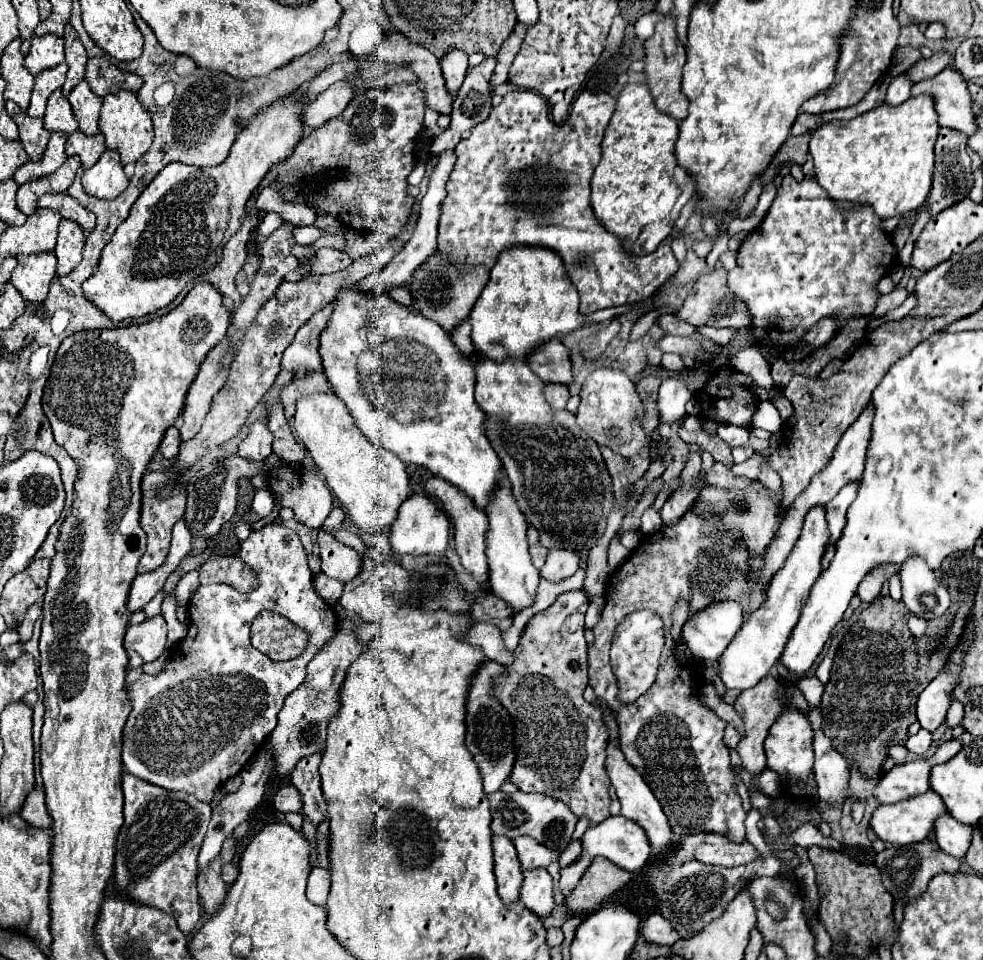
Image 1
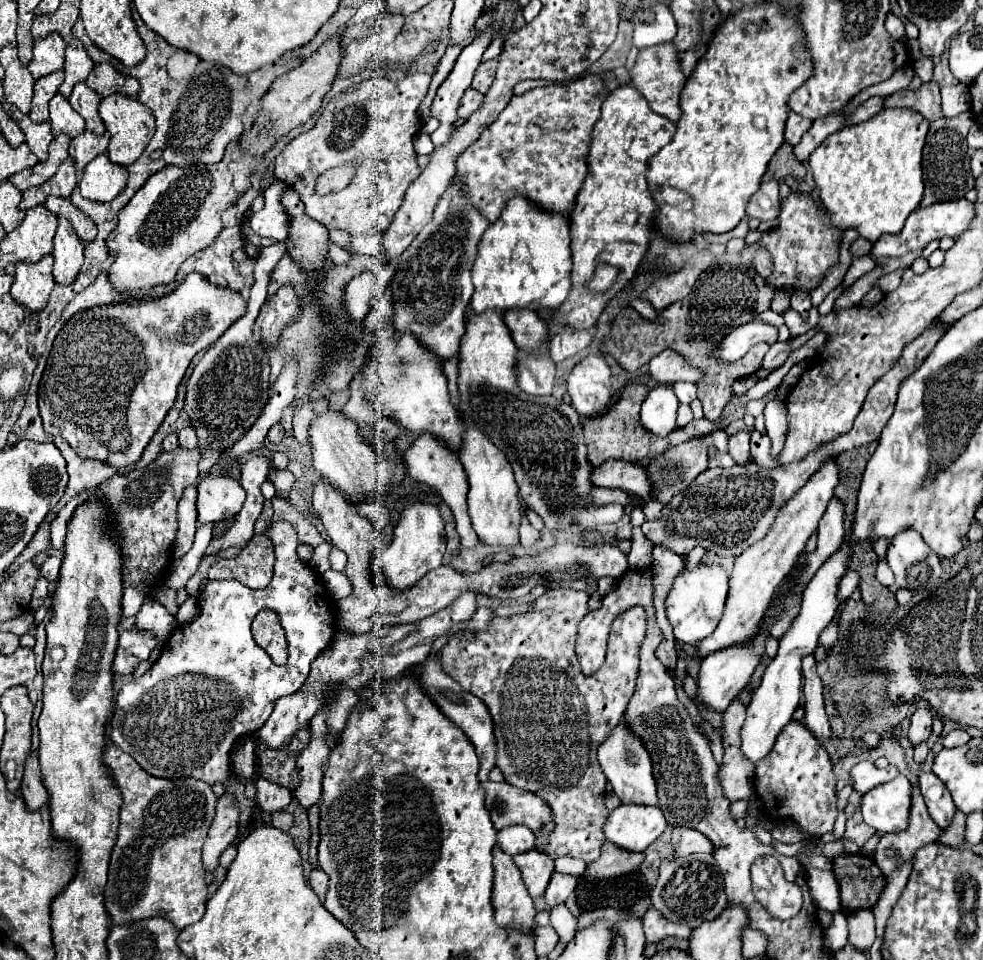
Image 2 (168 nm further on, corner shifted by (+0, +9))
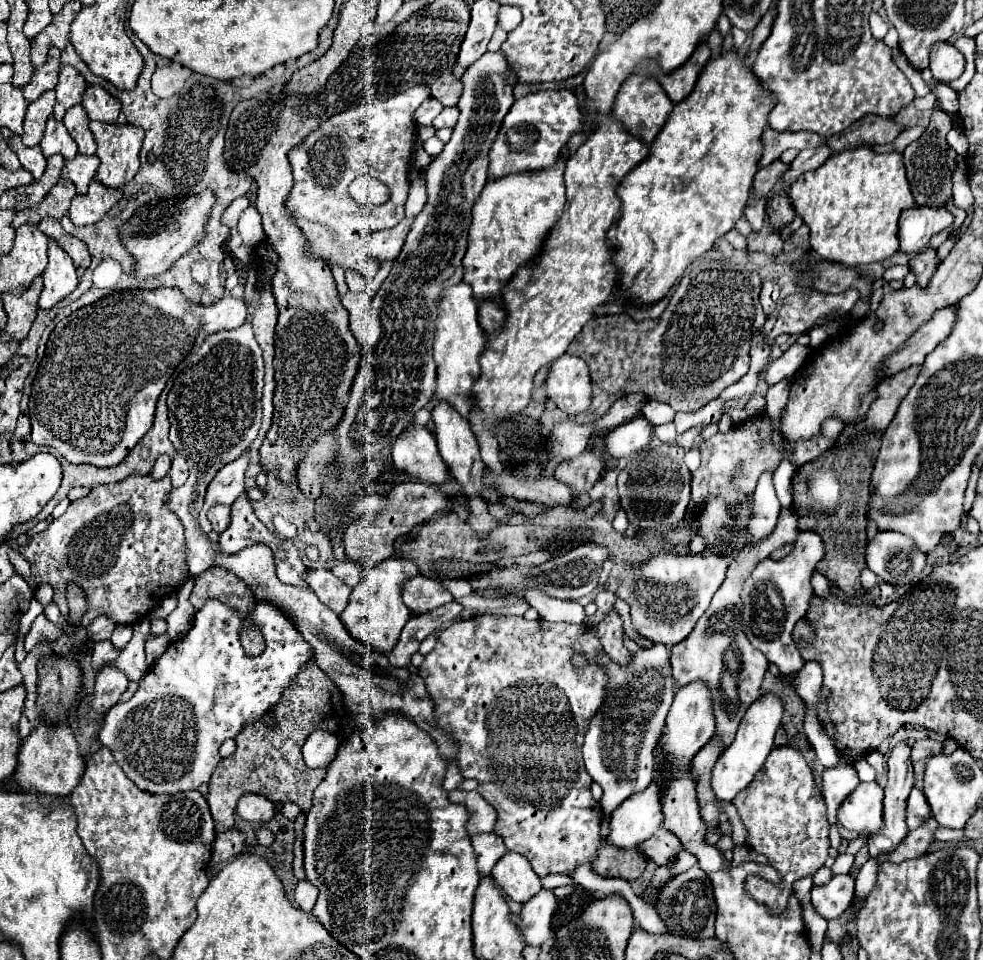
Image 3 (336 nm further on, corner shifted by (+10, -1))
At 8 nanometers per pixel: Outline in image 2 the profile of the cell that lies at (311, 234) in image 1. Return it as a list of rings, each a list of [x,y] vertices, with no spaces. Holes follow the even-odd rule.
[[[275,181],[271,187],[265,189],[265,207],[249,219],[249,225],[257,235],[271,237],[275,241],[287,241],[291,217],[281,205],[281,197],[285,189],[287,185],[281,181]]]

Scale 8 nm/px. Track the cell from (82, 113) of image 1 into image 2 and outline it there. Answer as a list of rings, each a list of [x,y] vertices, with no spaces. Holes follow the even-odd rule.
[[[81,81],[81,83],[77,83],[77,85],[73,87],[73,93],[71,93],[71,97],[69,97],[69,103],[71,103],[71,107],[85,119],[87,131],[93,131],[95,135],[101,135],[101,133],[105,131],[103,119],[101,119],[99,113],[97,113],[97,107],[99,107],[99,103],[101,103],[101,97],[99,97],[93,89],[89,89],[87,83]]]

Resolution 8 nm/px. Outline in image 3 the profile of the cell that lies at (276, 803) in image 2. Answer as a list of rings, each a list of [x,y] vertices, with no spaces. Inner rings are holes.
[[[245,795],[237,803],[237,813],[245,821],[269,821],[275,813],[275,807],[261,795]]]

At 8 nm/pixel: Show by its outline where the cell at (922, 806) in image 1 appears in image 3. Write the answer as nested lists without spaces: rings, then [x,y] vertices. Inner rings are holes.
[[[873,783],[857,785],[837,809],[837,823],[845,829],[869,835],[881,829],[883,789]]]

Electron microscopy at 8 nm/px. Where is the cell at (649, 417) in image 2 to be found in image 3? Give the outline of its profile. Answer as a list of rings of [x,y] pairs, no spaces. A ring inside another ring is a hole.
[[[643,417],[623,423],[605,435],[603,439],[605,459],[613,461],[627,457],[629,453],[637,453],[649,445],[651,437],[653,437],[653,429],[649,429],[649,423],[645,423]]]

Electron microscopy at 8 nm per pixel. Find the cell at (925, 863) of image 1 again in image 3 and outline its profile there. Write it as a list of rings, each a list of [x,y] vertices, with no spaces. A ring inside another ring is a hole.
[[[899,743],[893,747],[893,751],[889,753],[887,759],[887,785],[885,785],[885,797],[883,797],[883,827],[875,833],[869,835],[869,855],[877,857],[879,853],[891,853],[899,843],[901,837],[905,837],[905,833],[909,831],[905,827],[905,801],[909,797],[909,791],[913,789],[913,763],[909,759],[909,745],[907,743]]]

